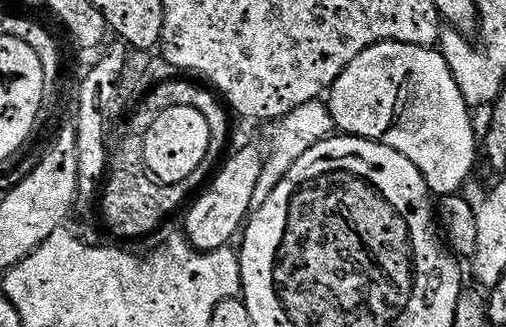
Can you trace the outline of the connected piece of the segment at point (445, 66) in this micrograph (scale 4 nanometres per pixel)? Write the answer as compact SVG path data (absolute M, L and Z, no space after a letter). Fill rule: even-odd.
M395 40L373 44L350 63L334 84L328 96L328 108L333 127L339 133L379 140L384 146L404 154L408 162L418 167L431 193L438 198L461 193L466 179L474 172L478 154L480 158L480 136L474 133L471 105L466 103L445 55L434 46Z

